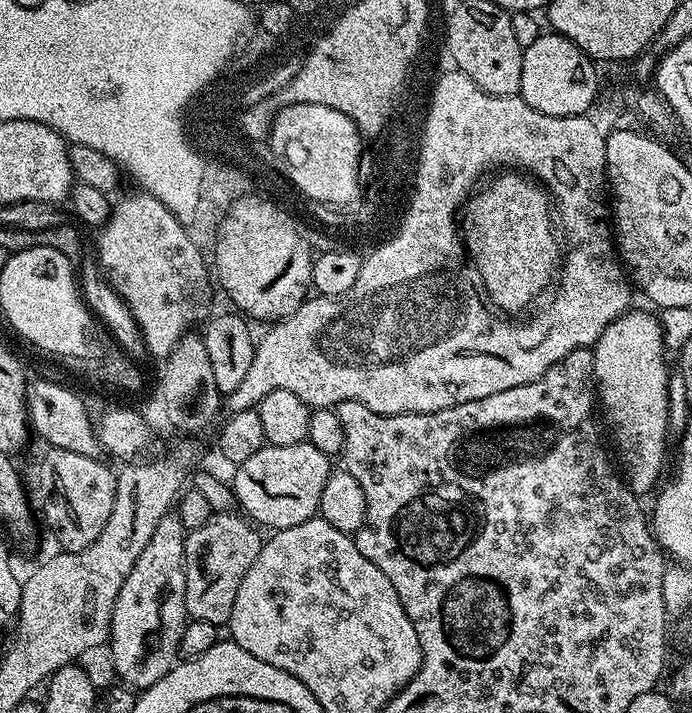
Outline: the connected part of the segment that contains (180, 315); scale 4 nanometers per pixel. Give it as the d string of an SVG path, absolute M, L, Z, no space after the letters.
M135 191L111 205L108 221L98 232L98 264L109 287L134 314L147 355L163 358L209 315L210 268L204 265L205 255L191 241L188 230L180 227L180 219L158 198Z

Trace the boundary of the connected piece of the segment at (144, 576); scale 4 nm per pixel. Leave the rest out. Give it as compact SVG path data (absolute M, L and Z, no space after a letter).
M175 514L163 516L150 534L150 542L138 554L134 570L126 574L122 590L114 602L112 625L108 631L113 650L113 670L119 683L127 684L133 690L143 690L158 683L169 672L178 660L180 639L186 623L186 570L184 569L184 538L186 529Z

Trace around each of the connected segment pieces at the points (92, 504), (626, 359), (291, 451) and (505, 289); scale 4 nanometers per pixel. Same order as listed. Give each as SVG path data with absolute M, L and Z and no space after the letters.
M48 448L45 453L40 460L39 511L44 511L44 520L63 551L86 550L102 534L102 526L114 510L116 472L108 469L103 459L86 458L86 454L74 454L74 450Z
M635 310L623 312L617 320L610 322L592 348L592 374L598 381L598 404L603 419L605 416L612 427L612 440L624 463L626 483L637 494L651 493L664 468L664 443L668 440L668 364L664 355L664 331L660 329L659 319L648 312Z
M268 444L262 450L258 450L258 454L246 458L246 462L242 462L235 469L236 477L230 480L235 503L257 525L265 524L268 530L298 526L317 515L322 486L326 486L326 478L330 471L328 464L330 457L322 454L322 450L318 450L313 444Z
M504 170L492 178L462 209L462 243L470 257L471 267L482 285L487 303L501 313L516 314L512 312L530 307L551 286L555 276L557 279L562 268L562 240L554 219L554 205L547 188L539 180L520 170Z

